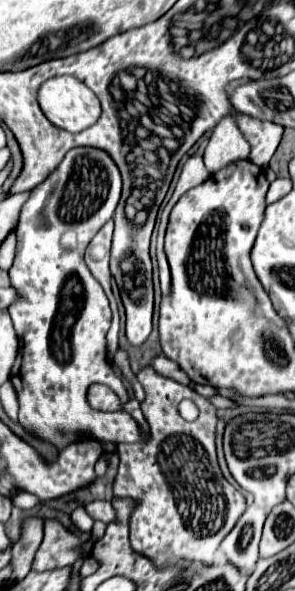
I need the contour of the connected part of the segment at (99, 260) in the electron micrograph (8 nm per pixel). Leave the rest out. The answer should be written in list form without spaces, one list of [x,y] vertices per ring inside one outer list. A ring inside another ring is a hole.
[[[113,220],[106,222],[88,245],[84,253],[84,259],[86,259],[86,265],[88,265],[90,273],[94,275],[94,279],[98,279],[98,283],[104,289],[104,293],[108,295],[110,307],[116,311],[116,317],[118,317],[118,307],[116,307],[116,301],[112,297],[112,289],[110,289],[112,275],[110,275],[109,262],[112,227],[114,227]]]

